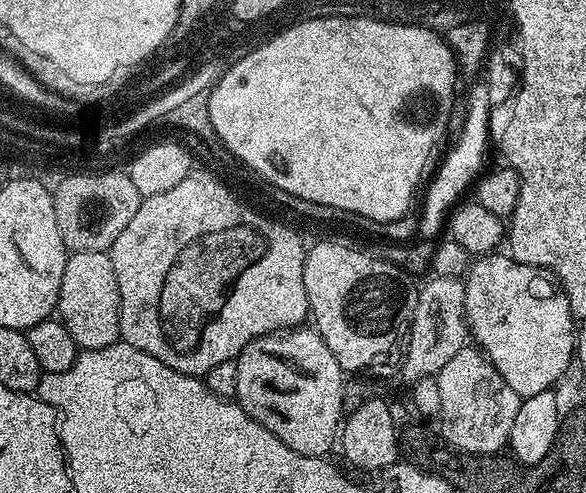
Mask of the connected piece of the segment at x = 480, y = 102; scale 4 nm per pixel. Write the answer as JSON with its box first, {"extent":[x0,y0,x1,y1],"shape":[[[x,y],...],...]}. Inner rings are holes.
{"extent":[418,79,493,240],"shape":[[[483,79],[474,80],[467,99],[467,111],[463,127],[455,145],[448,151],[443,163],[436,171],[423,199],[421,213],[418,214],[418,236],[422,240],[436,240],[444,230],[450,211],[469,186],[474,184],[482,172],[489,137],[489,119],[493,106],[489,99],[489,89]],[[481,169],[481,170],[480,170]],[[441,231],[441,234],[439,234]]]}

